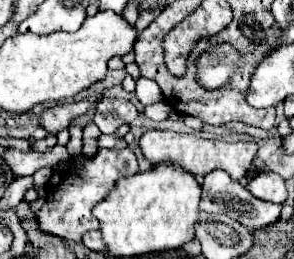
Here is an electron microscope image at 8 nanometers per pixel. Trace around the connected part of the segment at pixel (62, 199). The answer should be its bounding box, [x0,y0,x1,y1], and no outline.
[37,149,137,243]

